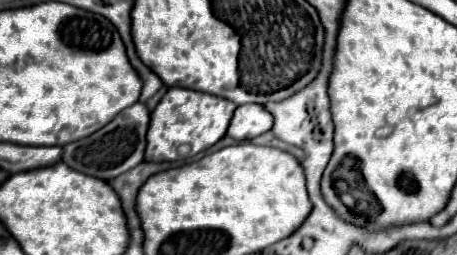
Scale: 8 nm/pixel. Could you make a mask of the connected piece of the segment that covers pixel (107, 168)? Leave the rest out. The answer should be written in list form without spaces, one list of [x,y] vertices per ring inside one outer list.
[[[135,103],[127,107],[127,111],[121,111],[111,123],[89,135],[87,139],[79,139],[75,143],[69,143],[63,147],[63,159],[65,163],[85,175],[109,181],[115,179],[117,175],[137,167],[143,161],[143,151],[145,151],[145,133],[149,129],[151,121],[151,111],[147,109],[145,103]]]

